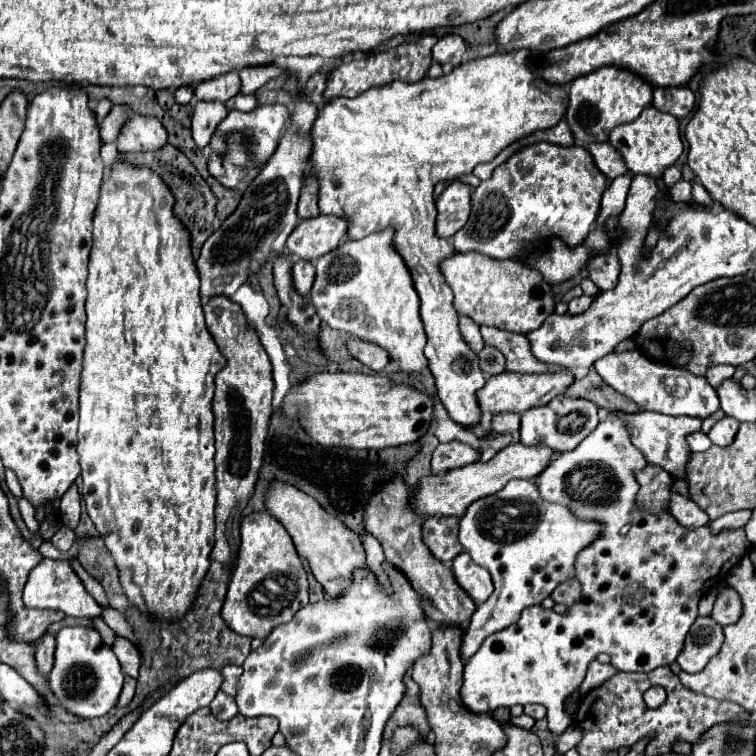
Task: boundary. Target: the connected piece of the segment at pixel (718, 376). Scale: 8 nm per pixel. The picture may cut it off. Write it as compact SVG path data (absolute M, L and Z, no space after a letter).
M714 365L706 371L706 379L712 383L712 387L716 387L720 381L724 381L724 377L732 377L736 371L734 365Z

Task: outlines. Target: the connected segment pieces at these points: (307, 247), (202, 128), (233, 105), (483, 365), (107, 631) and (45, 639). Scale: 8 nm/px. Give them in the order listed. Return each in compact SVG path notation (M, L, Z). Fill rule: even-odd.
M318 215L314 219L304 219L290 233L286 247L294 257L314 263L318 257L338 247L340 239L346 235L346 229L348 221L336 215Z
M198 101L194 105L194 115L192 115L190 131L192 131L192 139L196 141L196 145L200 149L204 149L210 143L218 123L226 115L228 115L228 109L220 101Z
M238 93L236 97L232 97L228 103L226 103L228 109L238 109L238 111L252 111L258 107L258 99L254 95L242 95Z
M484 347L480 353L480 369L486 373L486 377L492 377L492 375L500 375L506 371L506 365L504 365L504 355L498 351L498 349L492 349L492 347Z
M92 619L92 621L94 621L94 627L100 631L100 635L102 635L104 643L112 647L112 643L114 643L114 631L112 631L112 629L102 621L102 619Z
M46 633L38 639L38 647L36 647L36 663L38 669L48 675L52 665L54 665L54 649L56 649L56 635L54 633Z

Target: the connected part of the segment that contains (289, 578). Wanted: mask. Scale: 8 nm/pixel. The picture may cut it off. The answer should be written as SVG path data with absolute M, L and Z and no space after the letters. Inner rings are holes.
M268 511L246 515L240 533L242 543L230 577L222 617L234 633L264 639L274 627L288 623L296 611L308 603L308 577L296 547L292 547L292 537Z

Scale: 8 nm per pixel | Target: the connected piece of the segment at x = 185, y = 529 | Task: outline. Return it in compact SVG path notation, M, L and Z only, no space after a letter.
M114 165L108 181L102 185L100 203L94 217L94 245L88 265L88 299L86 299L86 347L84 347L84 365L80 375L80 427L78 427L78 455L82 465L84 481L84 501L90 519L106 541L106 547L116 559L120 571L120 583L128 599L146 613L152 613L160 619L184 617L188 605L200 585L204 573L210 565L210 551L214 543L214 505L216 505L216 465L214 465L214 377L224 367L224 357L216 349L212 335L204 325L204 313L200 303L200 279L196 277L196 267L192 253L188 249L188 233L180 229L172 213L174 197L170 195L164 181L148 173L148 169L132 169L130 165Z

